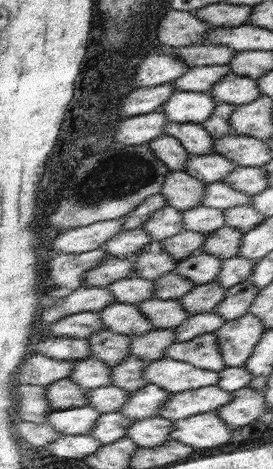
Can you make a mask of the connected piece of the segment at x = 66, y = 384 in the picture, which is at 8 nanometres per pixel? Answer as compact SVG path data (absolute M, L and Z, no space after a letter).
M70 377L44 387L51 410L70 410L70 408L89 406L87 389L76 384Z

